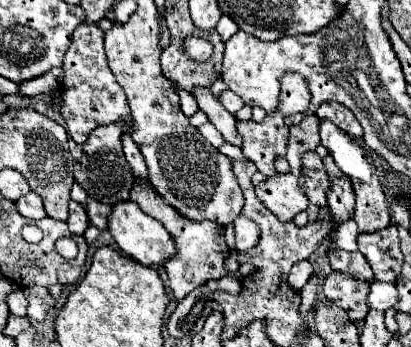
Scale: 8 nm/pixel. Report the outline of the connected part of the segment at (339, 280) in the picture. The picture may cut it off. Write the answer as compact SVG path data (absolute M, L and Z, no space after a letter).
M331 272L323 280L323 294L333 300L339 308L349 314L351 322L365 320L369 306L369 286L373 280L357 280L355 276L345 276L345 272Z

